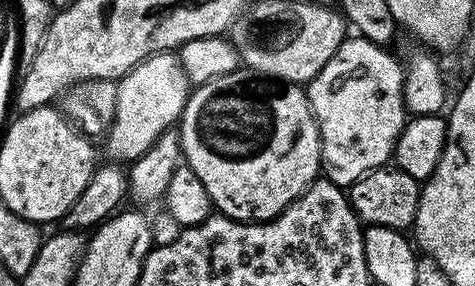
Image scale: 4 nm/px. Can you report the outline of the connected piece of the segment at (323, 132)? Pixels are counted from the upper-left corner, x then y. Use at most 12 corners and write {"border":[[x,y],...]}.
{"border":[[352,35],[306,85],[326,179],[394,157],[405,68]]}

